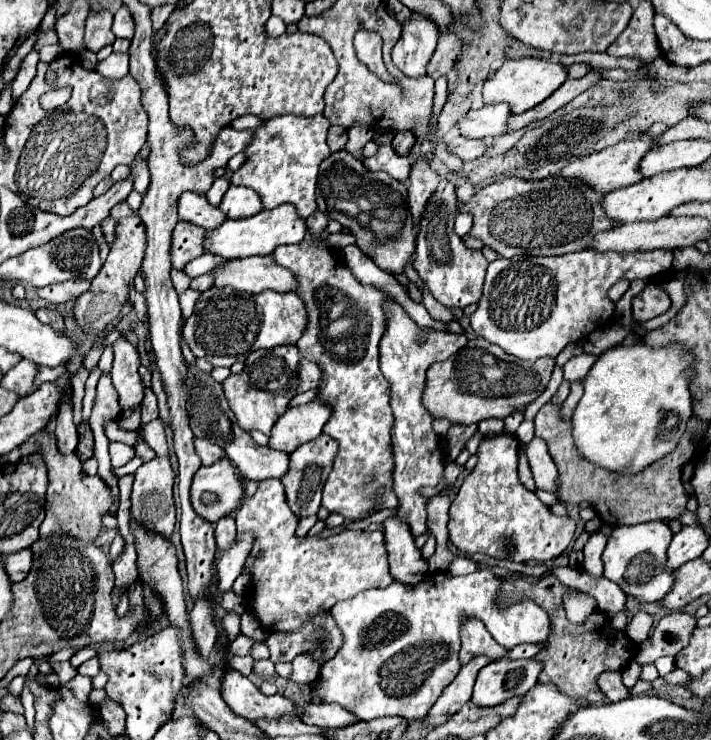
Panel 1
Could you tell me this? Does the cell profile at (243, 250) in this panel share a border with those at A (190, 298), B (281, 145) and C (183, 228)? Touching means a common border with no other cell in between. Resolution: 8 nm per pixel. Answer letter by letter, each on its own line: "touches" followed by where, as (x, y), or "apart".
A: apart
B: touches (290, 205)
C: touches (203, 241)

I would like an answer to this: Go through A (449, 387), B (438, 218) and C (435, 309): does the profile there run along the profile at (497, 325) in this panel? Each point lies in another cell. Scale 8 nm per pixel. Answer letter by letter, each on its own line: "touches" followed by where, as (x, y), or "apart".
A: touches (536, 358)
B: touches (483, 282)
C: apart

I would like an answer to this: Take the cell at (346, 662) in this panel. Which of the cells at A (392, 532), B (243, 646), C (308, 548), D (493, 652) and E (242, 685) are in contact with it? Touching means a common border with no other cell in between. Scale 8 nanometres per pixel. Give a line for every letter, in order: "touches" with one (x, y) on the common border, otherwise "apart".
A: touches (413, 583)
B: apart
C: touches (360, 592)
D: touches (485, 628)
E: apart

